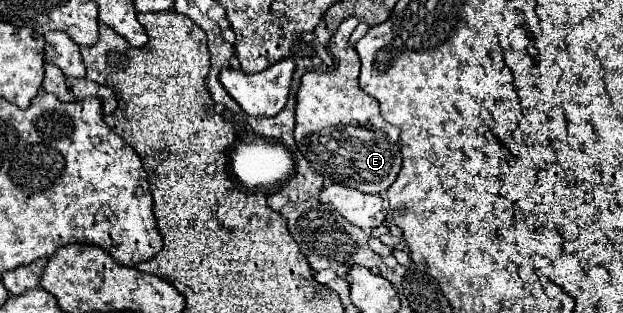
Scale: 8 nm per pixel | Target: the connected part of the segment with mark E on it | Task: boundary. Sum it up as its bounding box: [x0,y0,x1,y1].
[295,17,401,193]

